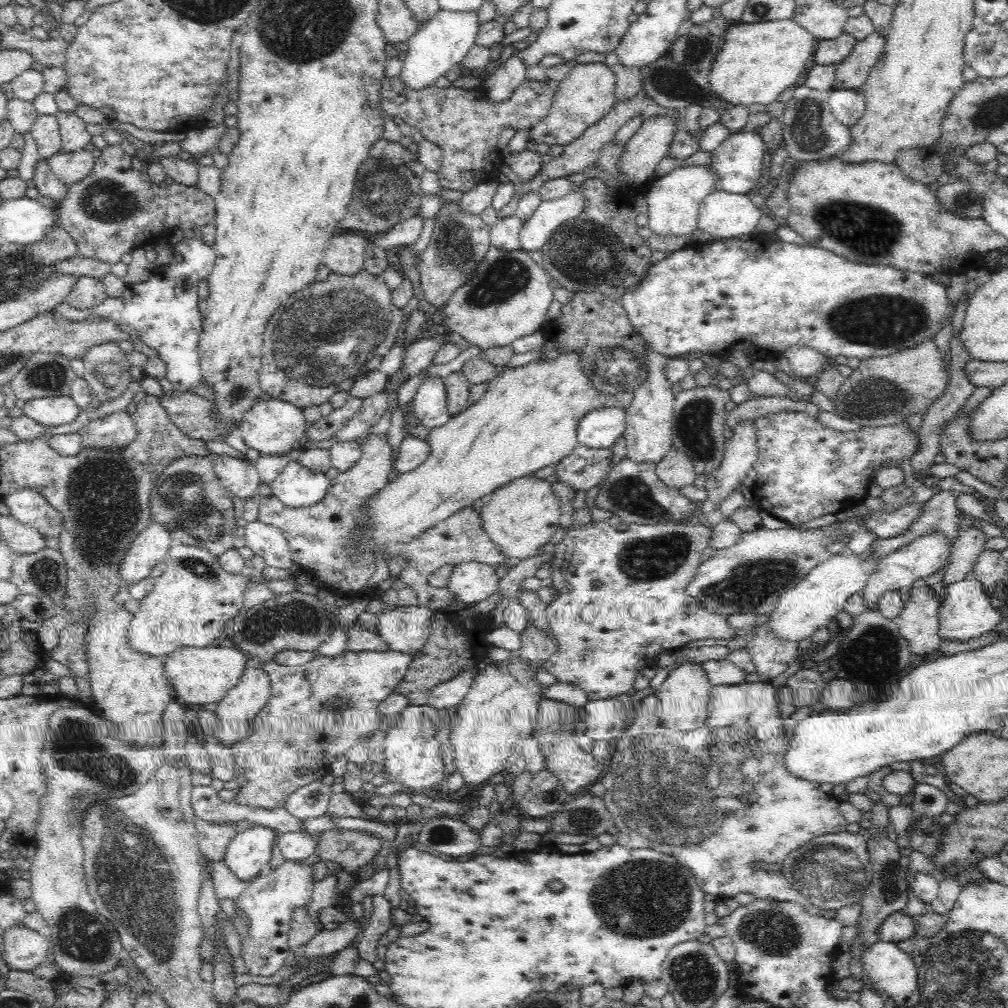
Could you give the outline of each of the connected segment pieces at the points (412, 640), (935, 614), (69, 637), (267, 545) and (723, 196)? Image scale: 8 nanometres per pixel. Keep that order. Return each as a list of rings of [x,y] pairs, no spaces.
[[[400,606],[378,616],[376,631],[392,651],[415,654],[429,640],[433,611],[424,606]]]
[[[918,583],[911,588],[904,604],[902,613],[893,622],[899,627],[911,654],[927,656],[935,652],[943,640],[939,634],[941,606],[936,597],[932,597],[926,584]]]
[[[86,623],[70,624],[59,634],[56,648],[46,652],[48,658],[66,666],[74,676],[83,677],[88,674],[88,665],[84,659],[86,650],[84,634],[86,634]]]
[[[256,519],[249,523],[244,522],[244,529],[246,546],[256,555],[264,557],[268,566],[292,570],[292,555],[279,528]]]
[[[717,191],[700,204],[696,226],[713,238],[753,234],[764,214],[746,195]]]

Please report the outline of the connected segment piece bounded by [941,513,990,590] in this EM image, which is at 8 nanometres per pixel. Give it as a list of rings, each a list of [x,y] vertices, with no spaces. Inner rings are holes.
[[[963,513],[958,517],[957,535],[941,581],[944,590],[949,584],[964,580],[968,572],[973,571],[978,556],[984,552],[990,538],[978,528],[978,524],[980,519],[972,515]]]

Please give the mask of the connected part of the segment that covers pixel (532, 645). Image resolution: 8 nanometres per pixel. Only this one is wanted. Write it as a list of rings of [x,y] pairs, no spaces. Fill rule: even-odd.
[[[530,621],[527,622],[526,628],[519,636],[521,650],[518,656],[538,668],[542,668],[544,662],[556,652],[557,644],[551,636],[544,630],[533,626]]]

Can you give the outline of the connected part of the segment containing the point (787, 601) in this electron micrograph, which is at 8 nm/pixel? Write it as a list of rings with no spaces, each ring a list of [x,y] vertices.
[[[850,550],[839,551],[836,554],[829,554],[816,568],[808,572],[796,586],[787,589],[778,598],[777,608],[770,612],[771,620],[766,624],[781,640],[790,640],[798,642],[812,636],[812,632],[816,632],[816,628],[824,628],[831,626],[831,620],[835,618],[838,612],[845,611],[845,604],[852,594],[861,593],[868,582],[868,568],[862,555],[855,554]]]

